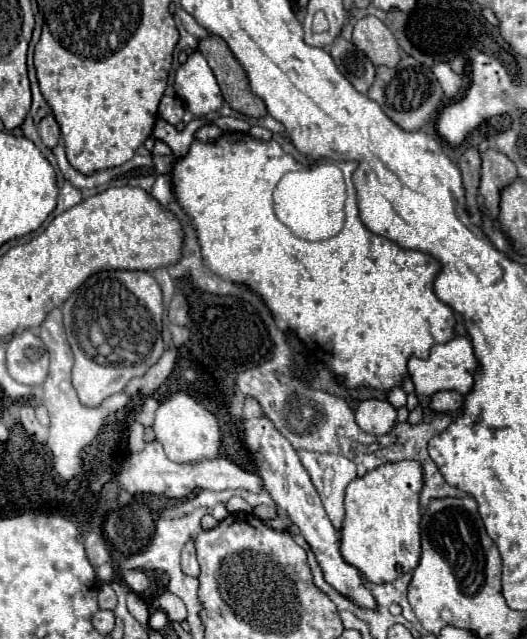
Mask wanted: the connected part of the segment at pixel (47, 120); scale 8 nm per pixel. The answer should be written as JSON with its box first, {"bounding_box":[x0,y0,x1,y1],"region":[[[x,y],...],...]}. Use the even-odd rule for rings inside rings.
{"bounding_box":[39,115,61,149],"region":[[[47,115],[47,117],[41,119],[41,123],[39,123],[39,135],[41,135],[43,143],[45,143],[49,149],[55,147],[61,131],[59,131],[59,125],[57,125],[57,121],[55,121],[53,115]]]}

